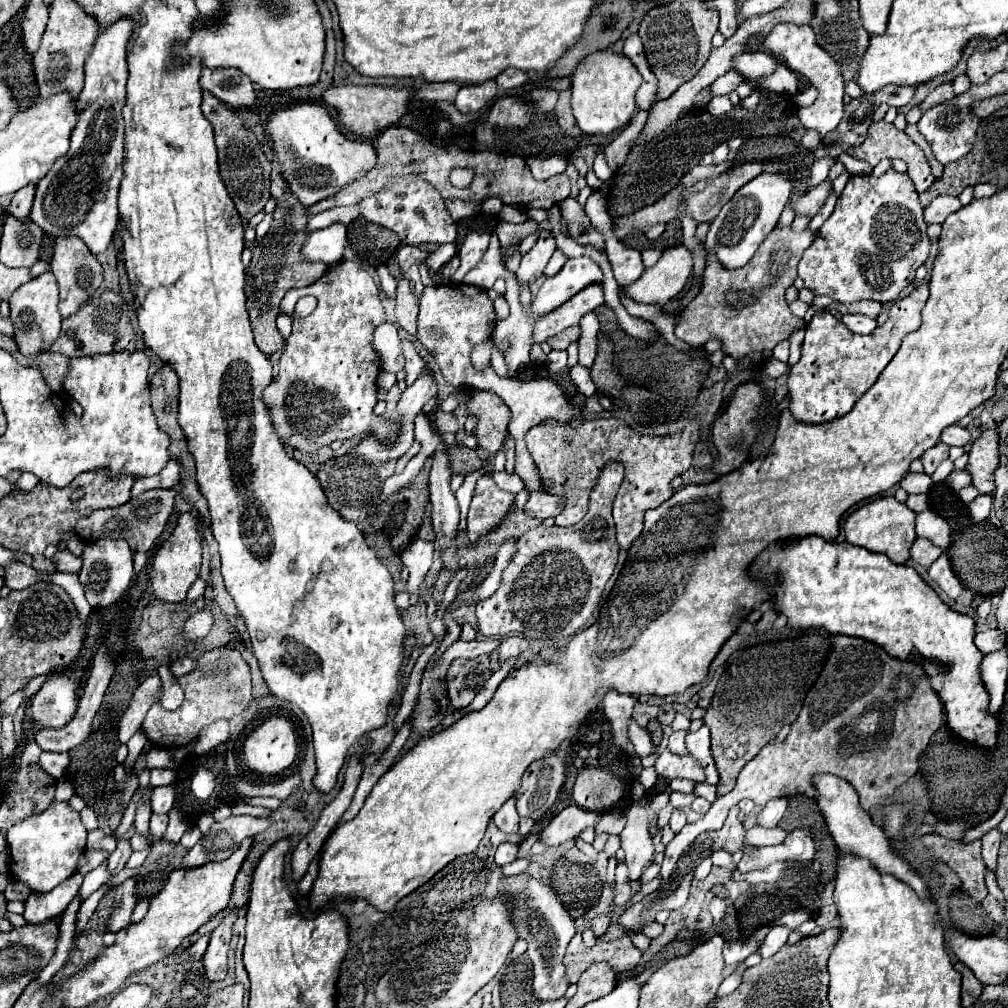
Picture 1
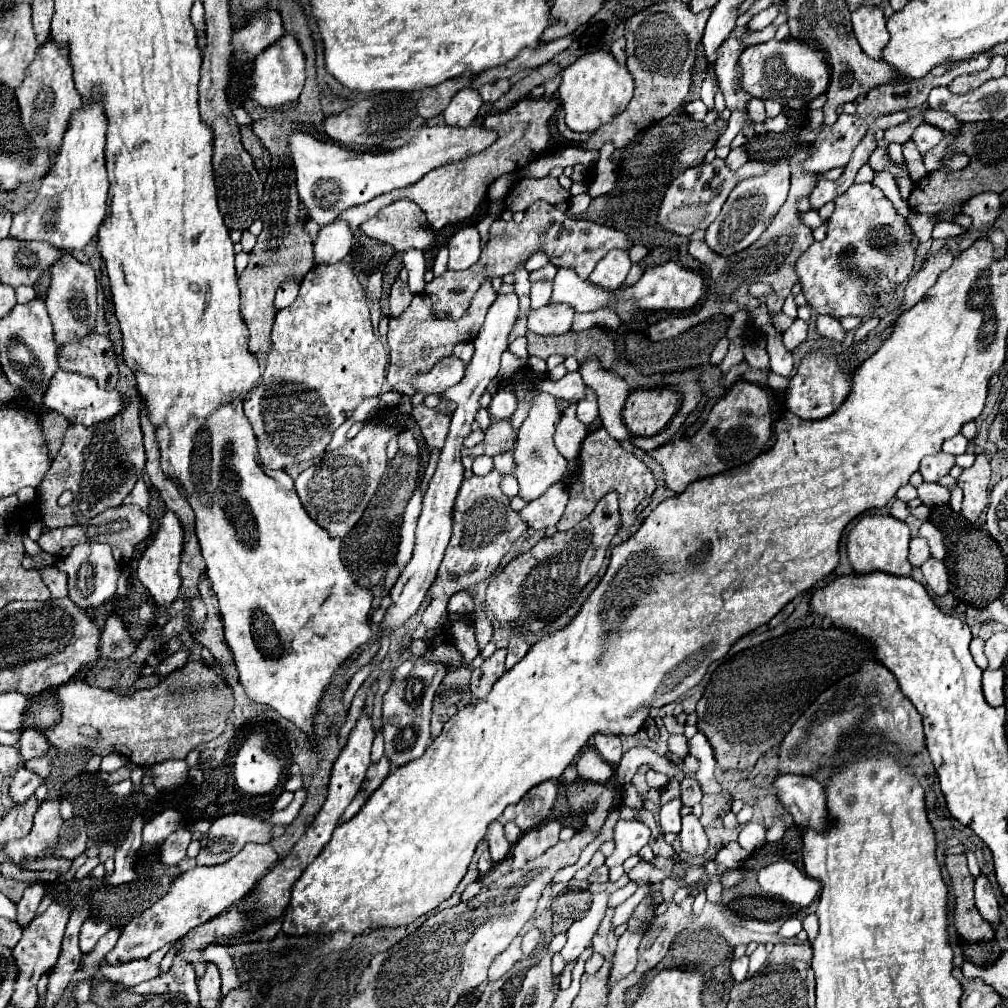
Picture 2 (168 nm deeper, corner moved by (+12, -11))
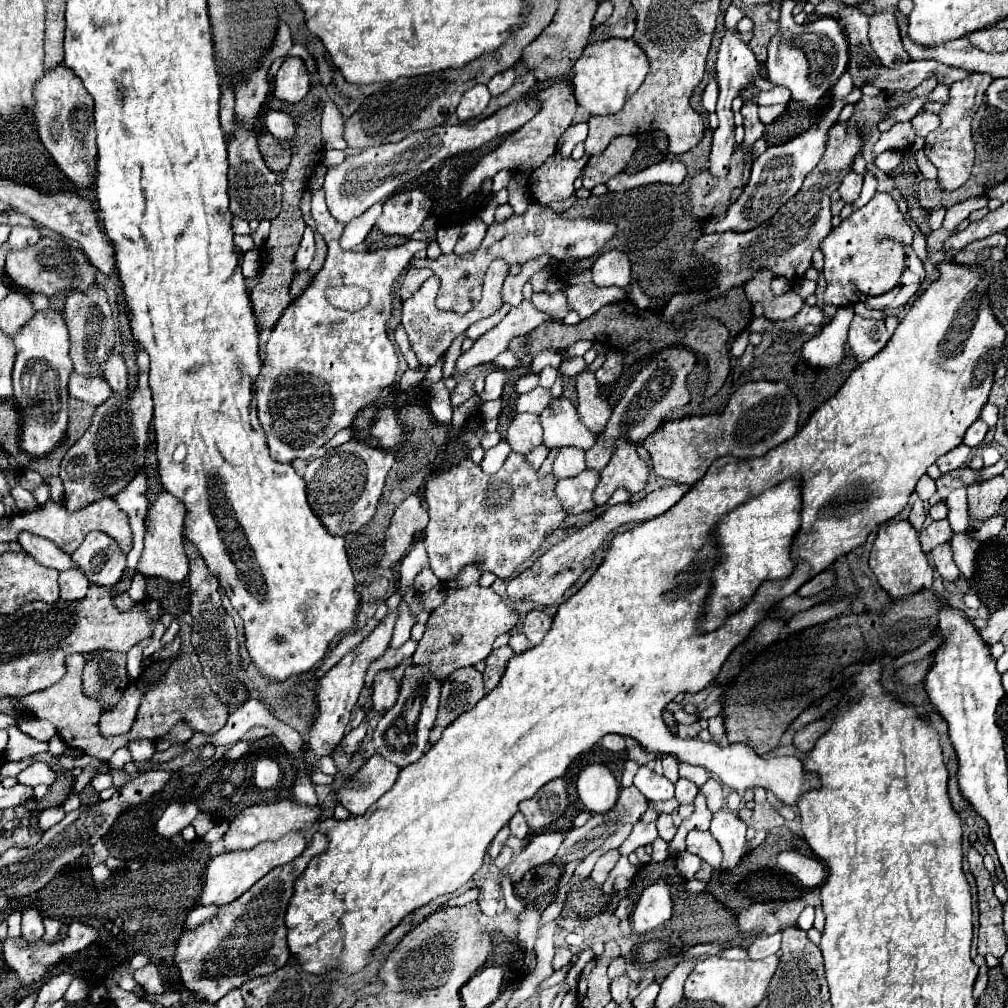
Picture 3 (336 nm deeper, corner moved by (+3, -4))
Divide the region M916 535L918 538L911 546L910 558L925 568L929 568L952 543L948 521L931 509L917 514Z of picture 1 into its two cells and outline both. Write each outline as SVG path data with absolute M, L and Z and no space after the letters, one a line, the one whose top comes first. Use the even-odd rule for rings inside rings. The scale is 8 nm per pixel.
M926 509L916 516L916 535L919 538L932 540L941 551L947 551L952 543L952 529L948 521L936 512Z
M918 537L911 546L910 558L921 566L929 568L939 558L941 553L941 548L936 546L932 540Z

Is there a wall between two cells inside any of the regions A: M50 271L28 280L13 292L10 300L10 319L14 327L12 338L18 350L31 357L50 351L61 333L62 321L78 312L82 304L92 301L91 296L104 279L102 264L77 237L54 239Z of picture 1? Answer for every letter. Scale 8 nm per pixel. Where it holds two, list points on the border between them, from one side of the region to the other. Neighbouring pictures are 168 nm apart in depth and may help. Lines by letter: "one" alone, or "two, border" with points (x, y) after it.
A: two, border (49, 271), (56, 280), (58, 287), (57, 309), (64, 318)

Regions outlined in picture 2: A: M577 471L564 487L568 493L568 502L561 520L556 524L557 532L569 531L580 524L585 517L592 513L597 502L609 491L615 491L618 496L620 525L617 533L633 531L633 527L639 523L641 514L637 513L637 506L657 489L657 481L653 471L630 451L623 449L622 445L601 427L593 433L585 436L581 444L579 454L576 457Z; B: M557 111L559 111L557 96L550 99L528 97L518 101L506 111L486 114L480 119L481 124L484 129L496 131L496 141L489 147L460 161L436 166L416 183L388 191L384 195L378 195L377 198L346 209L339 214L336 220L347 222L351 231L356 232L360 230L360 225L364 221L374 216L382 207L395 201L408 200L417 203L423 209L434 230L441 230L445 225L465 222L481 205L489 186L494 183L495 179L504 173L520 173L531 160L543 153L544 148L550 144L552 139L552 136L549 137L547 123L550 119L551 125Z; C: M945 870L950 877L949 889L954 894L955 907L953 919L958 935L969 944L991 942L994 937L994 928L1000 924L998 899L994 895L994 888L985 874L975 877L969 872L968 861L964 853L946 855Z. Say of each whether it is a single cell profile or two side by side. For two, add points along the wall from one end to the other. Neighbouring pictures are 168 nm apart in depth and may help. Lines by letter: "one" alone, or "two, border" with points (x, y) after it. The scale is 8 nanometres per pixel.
A: one
B: one
C: two, border (975, 879), (973, 884), (974, 904), (978, 912), (994, 927)

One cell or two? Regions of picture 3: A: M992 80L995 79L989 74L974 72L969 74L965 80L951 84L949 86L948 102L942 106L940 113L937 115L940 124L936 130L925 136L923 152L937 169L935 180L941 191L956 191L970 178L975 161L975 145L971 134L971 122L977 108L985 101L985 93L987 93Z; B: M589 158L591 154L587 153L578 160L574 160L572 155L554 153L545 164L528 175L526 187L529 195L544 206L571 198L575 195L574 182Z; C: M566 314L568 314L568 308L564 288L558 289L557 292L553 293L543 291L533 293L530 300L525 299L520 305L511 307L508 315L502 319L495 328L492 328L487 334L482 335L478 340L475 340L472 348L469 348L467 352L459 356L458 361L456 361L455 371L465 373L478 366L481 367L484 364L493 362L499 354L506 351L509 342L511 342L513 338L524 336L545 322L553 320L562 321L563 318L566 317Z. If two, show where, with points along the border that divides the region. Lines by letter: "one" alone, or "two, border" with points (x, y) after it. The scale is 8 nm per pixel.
A: one
B: one
C: two, border (530, 299), (538, 309), (547, 312), (554, 319)

